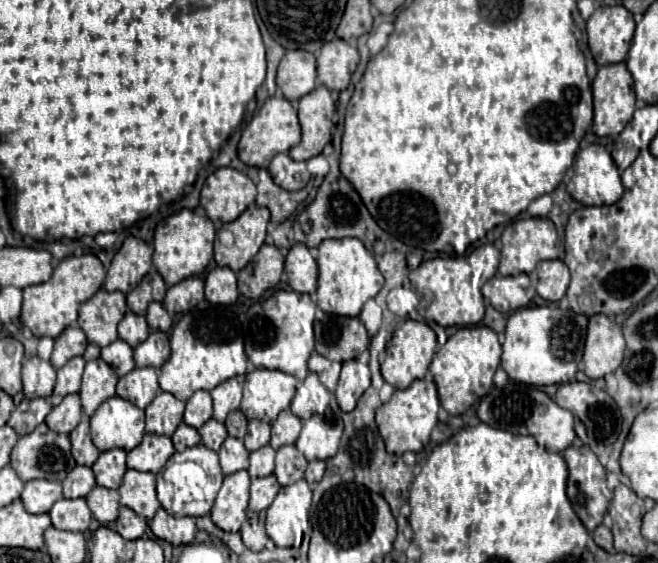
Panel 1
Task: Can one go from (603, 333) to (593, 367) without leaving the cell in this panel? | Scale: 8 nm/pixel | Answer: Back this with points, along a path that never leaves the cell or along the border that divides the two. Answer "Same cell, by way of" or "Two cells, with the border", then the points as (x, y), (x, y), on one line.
Same cell, by way of (594, 352), (593, 365)

